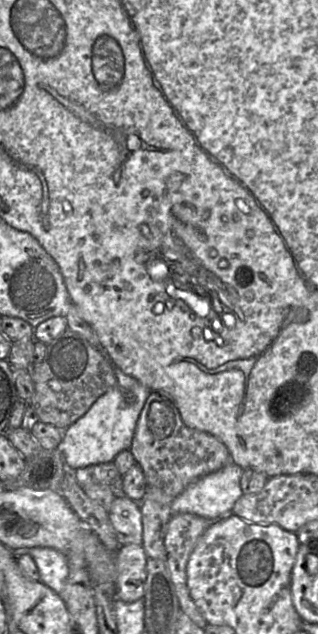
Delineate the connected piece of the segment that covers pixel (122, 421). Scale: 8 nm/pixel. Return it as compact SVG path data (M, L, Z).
M101 350L101 354L114 370L117 383L98 398L86 414L63 431L59 449L71 472L89 465L112 462L120 452L128 450L138 417L150 393L140 381L117 367L106 350Z

